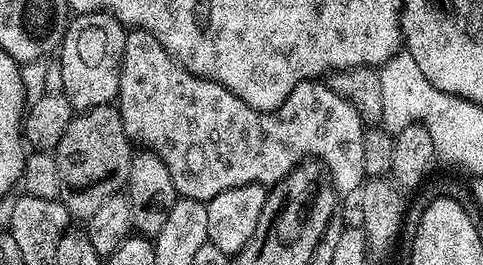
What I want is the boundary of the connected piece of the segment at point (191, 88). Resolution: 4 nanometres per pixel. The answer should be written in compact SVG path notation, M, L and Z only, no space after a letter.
M132 29L128 33L126 47L122 55L122 63L120 64L118 108L122 115L122 123L124 124L124 130L129 141L133 143L141 141L139 144L143 148L150 149L153 153L158 154L162 159L162 163L166 163L166 167L170 170L170 179L174 179L174 187L180 197L189 197L190 199L198 199L207 203L210 199L214 199L214 195L222 195L222 191L226 191L230 187L242 187L243 185L274 187L285 175L291 173L297 165L309 159L315 159L324 166L332 184L336 186L336 192L341 195L347 195L347 193L352 192L352 194L355 194L366 180L364 168L362 167L362 147L364 146L366 122L360 118L358 111L354 111L354 107L349 101L344 99L342 95L335 93L327 83L320 79L298 83L298 87L294 87L294 91L290 91L288 98L279 107L271 109L269 113L264 113L260 109L255 109L246 103L242 103L242 99L238 99L238 95L234 95L226 87L222 87L217 81L209 81L207 77L195 77L189 69L182 68L164 50L162 43L158 43L158 39L154 39L154 35L150 35L144 29Z

